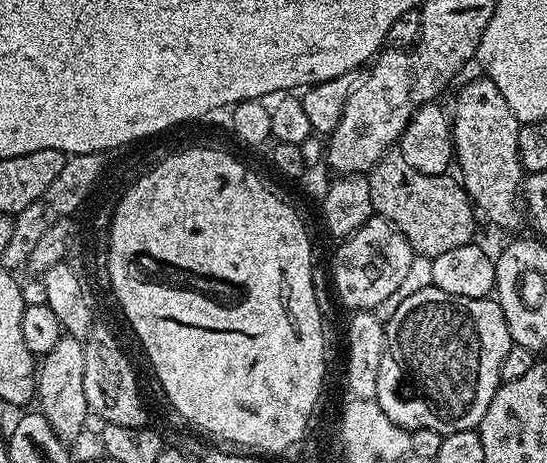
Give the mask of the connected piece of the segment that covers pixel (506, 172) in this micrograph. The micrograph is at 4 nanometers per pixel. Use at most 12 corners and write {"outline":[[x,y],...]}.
{"outline":[[491,78],[451,107],[454,162],[472,205],[522,222],[522,123]]}

